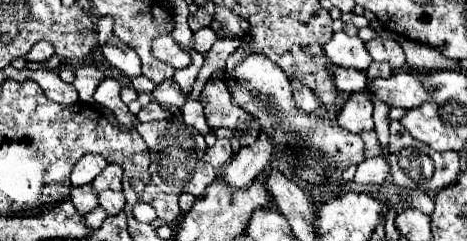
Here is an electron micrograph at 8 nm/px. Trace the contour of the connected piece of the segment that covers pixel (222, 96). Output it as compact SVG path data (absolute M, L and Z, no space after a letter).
M223 81L207 83L201 95L207 123L213 127L229 127L233 137L247 145L259 137L259 123L243 107L237 107Z

